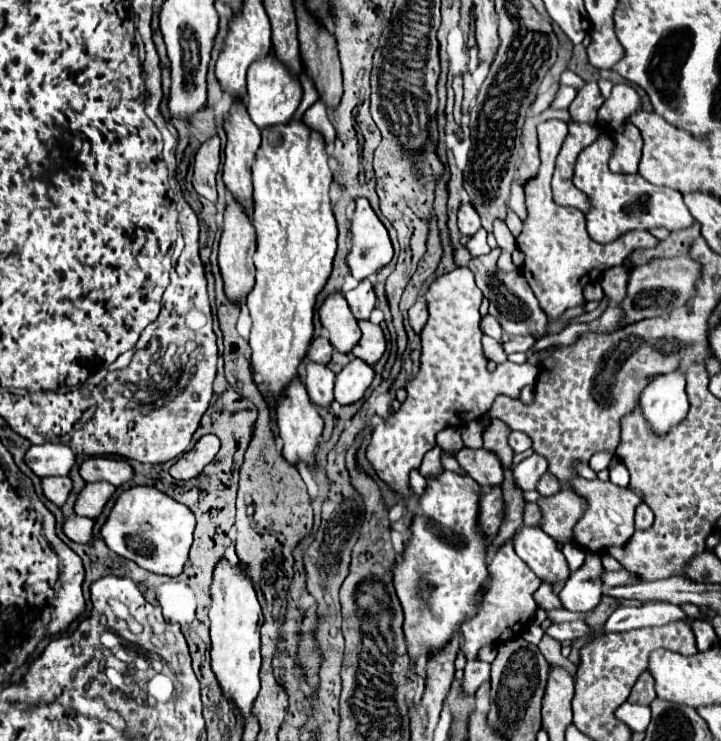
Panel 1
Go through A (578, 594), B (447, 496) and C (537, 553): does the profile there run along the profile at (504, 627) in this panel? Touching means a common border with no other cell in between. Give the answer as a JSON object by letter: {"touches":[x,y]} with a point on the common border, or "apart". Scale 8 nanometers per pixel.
{"A":"apart","B":{"touches":[477,611]},"C":{"touches":[523,561]}}

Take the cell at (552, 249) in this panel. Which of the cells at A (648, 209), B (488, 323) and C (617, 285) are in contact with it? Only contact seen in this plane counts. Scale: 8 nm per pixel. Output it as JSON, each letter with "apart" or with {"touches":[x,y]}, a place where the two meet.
{"A":{"touches":[612,240]},"B":"apart","C":{"touches":[609,268]}}

